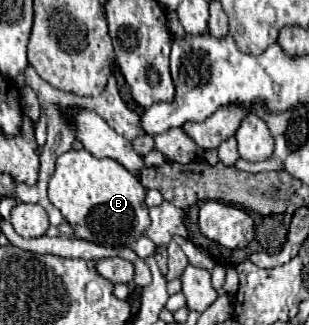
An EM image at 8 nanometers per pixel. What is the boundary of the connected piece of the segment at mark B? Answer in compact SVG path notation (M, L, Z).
M69 150L57 158L55 174L49 180L49 200L55 208L61 210L65 220L73 226L75 236L101 244L131 244L137 240L143 230L149 226L147 204L145 204L145 188L141 182L125 170L119 162L111 158L95 158L87 150Z

